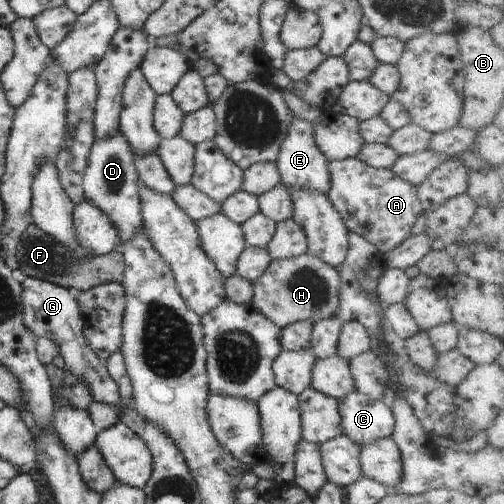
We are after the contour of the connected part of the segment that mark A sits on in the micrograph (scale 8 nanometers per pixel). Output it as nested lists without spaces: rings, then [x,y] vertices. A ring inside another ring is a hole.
[[[356,157],[329,161],[329,189],[325,194],[338,211],[346,228],[359,234],[384,254],[402,244],[412,226],[424,212],[417,197],[417,187],[398,178],[390,169],[375,169]]]

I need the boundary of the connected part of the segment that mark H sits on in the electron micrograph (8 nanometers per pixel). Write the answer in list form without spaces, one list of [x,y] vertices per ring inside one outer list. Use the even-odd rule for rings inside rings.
[[[306,254],[289,259],[270,261],[264,274],[253,284],[252,306],[265,314],[280,328],[293,322],[317,321],[334,316],[339,305],[339,272],[316,258]]]

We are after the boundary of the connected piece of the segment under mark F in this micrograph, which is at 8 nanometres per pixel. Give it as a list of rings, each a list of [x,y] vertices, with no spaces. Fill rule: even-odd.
[[[34,223],[23,230],[15,251],[18,269],[26,276],[50,281],[74,293],[106,283],[121,284],[125,271],[125,264],[118,250],[97,257],[79,257]]]

